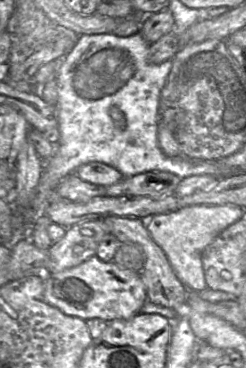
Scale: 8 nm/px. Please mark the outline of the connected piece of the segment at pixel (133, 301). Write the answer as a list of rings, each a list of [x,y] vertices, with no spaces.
[[[93,256],[81,265],[50,275],[39,275],[45,284],[47,301],[63,313],[84,320],[92,318],[107,322],[130,319],[140,313],[148,301],[141,272],[123,269],[113,261],[104,262]]]

